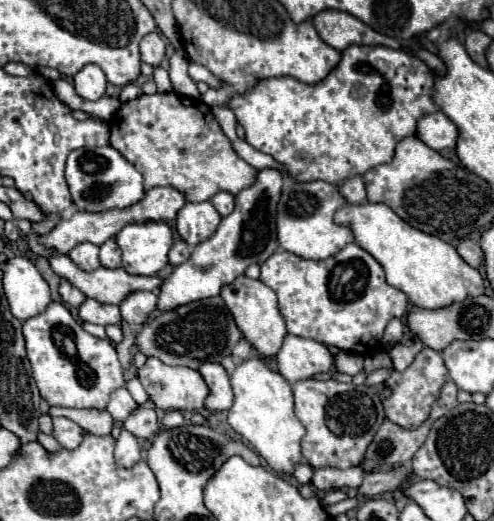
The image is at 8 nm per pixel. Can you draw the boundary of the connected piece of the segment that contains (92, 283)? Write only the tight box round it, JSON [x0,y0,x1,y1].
[22,234,162,304]

